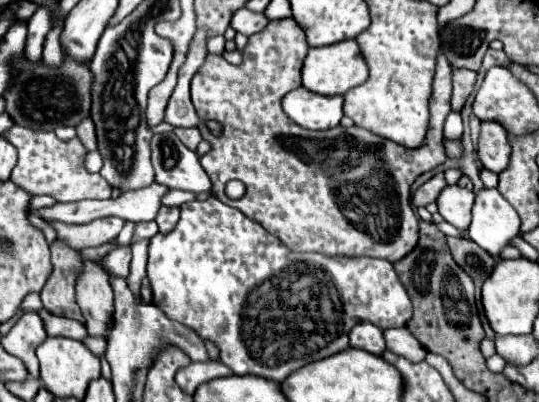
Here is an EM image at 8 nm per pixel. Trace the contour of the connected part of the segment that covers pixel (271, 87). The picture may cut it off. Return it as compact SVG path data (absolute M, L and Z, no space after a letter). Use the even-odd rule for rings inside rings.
M293 18L273 20L265 26L263 32L249 36L248 44L243 50L243 64L231 66L225 58L209 54L205 64L193 76L190 94L197 114L203 124L199 126L203 140L211 142L211 152L201 156L201 166L211 178L213 194L233 206L239 208L245 216L253 218L261 226L267 226L271 234L275 234L289 250L295 252L319 252L327 256L371 256L383 258L389 262L397 262L405 258L419 240L419 218L409 206L409 190L417 176L427 170L441 166L447 156L441 146L443 138L443 122L451 112L451 64L443 58L443 52L437 54L435 80L433 80L433 96L431 96L431 130L427 132L427 140L423 146L415 150L407 150L391 140L385 140L377 134L367 132L365 128L351 126L335 126L323 132L305 130L299 124L291 122L287 114L283 114L281 100L283 94L301 86L301 66L309 52L303 30ZM215 120L221 124L223 132L219 136L211 134L205 122ZM229 180L241 180L247 188L241 200L231 200L225 194L225 184Z

